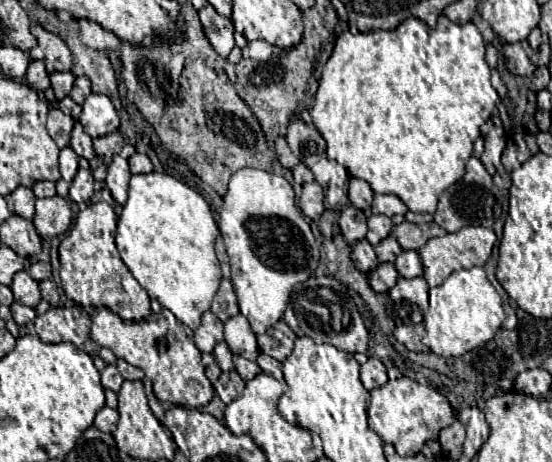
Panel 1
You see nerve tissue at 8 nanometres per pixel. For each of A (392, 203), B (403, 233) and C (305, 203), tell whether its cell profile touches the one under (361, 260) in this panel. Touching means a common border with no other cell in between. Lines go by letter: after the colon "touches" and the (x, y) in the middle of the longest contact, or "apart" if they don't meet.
A: apart
B: apart
C: apart

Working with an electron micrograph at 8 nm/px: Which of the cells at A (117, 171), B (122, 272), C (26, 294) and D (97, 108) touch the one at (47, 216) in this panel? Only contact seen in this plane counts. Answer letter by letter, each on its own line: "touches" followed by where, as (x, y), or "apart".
A: apart
B: touches (68, 229)
C: apart
D: apart

